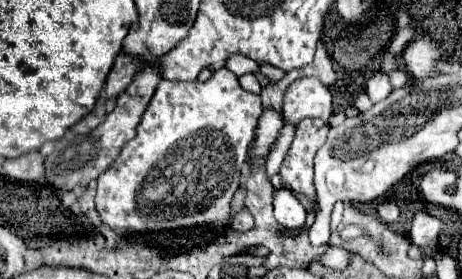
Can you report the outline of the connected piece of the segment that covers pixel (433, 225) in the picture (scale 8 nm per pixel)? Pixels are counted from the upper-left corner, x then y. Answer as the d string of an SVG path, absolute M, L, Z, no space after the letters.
M424 211L416 213L414 221L412 221L412 229L410 229L410 241L424 247L428 251L428 255L434 255L432 253L432 247L436 243L436 237L438 237L438 231L442 227L442 221L438 217L432 217Z

